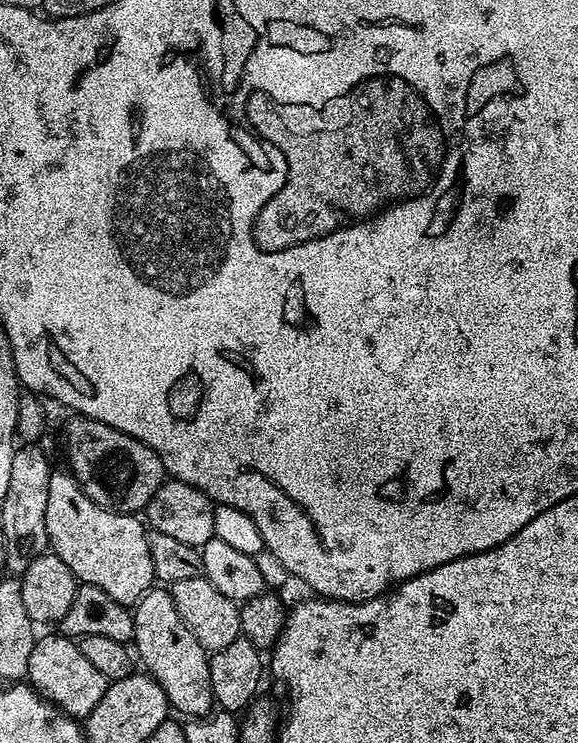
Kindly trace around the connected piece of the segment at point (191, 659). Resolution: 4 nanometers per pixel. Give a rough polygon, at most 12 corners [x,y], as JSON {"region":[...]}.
{"region":[[171,591],[134,605],[143,671],[184,718],[213,711],[209,653]]}

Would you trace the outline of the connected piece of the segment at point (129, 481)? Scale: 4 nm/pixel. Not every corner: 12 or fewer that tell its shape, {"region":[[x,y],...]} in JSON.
{"region":[[79,414],[67,471],[98,506],[140,514],[166,481],[138,438]]}

